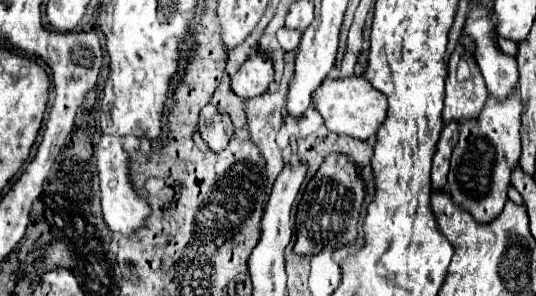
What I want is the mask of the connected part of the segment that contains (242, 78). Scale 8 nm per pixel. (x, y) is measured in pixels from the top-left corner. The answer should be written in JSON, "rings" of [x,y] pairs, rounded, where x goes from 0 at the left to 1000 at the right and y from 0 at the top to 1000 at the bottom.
{"rings":[[[491,179],[468,186],[431,267],[431,307],[450,334],[491,321],[509,274],[509,213]]]}

